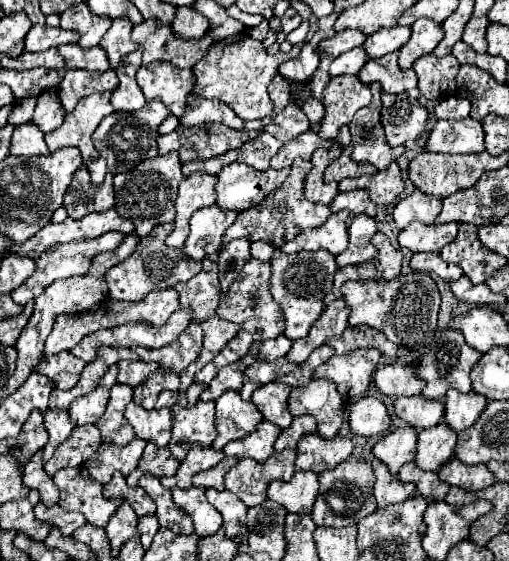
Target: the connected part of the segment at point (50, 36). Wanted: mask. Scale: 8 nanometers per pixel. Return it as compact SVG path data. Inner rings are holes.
M42 24L42 26L32 26L30 32L26 34L24 42L26 42L28 52L44 52L52 46L78 42L78 34L68 32L68 30L60 30L60 28L50 28L50 26Z

